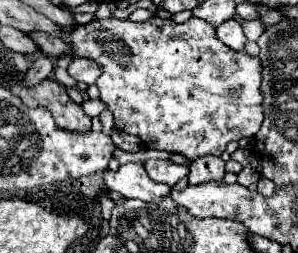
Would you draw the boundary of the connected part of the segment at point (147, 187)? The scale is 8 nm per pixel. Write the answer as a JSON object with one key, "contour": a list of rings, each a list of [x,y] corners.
{"contour":[[[128,162],[120,166],[118,172],[106,170],[104,184],[124,198],[138,198],[142,202],[160,202],[172,190],[168,184],[154,182],[146,172],[144,162]]]}

